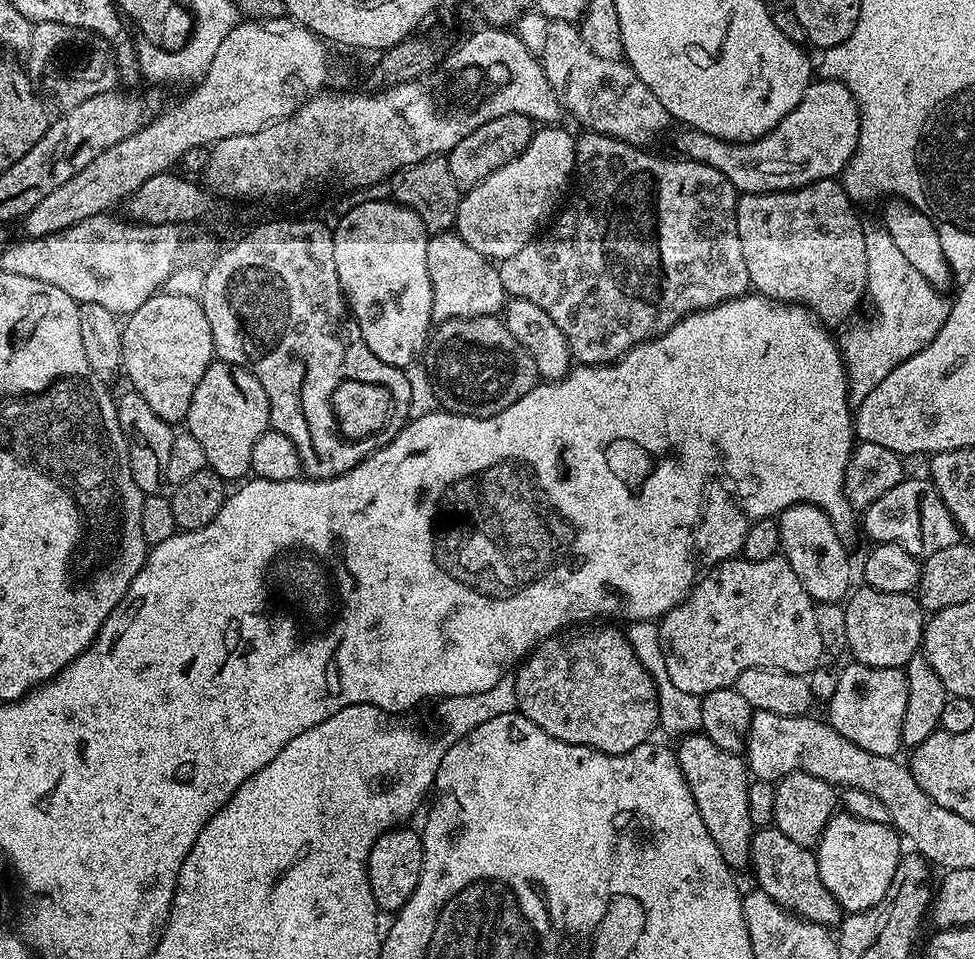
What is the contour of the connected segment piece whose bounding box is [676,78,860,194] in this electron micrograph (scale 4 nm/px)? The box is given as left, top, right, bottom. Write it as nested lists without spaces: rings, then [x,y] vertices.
[[[817,79],[809,84],[802,102],[771,128],[764,136],[747,142],[723,140],[714,134],[706,134],[697,128],[687,126],[679,129],[676,136],[676,148],[681,157],[702,162],[706,166],[714,166],[728,181],[735,186],[737,193],[745,192],[788,192],[792,188],[800,188],[803,184],[813,184],[819,180],[830,180],[839,177],[850,158],[856,153],[860,137],[860,108],[850,94],[846,85],[839,80]]]

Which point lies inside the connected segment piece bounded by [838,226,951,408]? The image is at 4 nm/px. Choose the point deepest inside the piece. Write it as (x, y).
(908, 312)

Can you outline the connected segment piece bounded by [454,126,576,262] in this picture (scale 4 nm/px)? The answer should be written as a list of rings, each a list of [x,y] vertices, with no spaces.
[[[541,127],[518,158],[461,195],[454,231],[466,246],[474,246],[478,254],[499,262],[518,254],[522,246],[536,239],[540,223],[557,211],[560,195],[569,191],[576,167],[576,140],[560,127]]]

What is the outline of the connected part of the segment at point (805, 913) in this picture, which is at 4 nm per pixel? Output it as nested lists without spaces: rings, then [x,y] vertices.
[[[775,826],[758,828],[752,834],[752,855],[750,872],[756,875],[759,891],[765,892],[781,907],[810,923],[825,926],[839,925],[842,919],[840,903],[822,886],[822,878],[818,874],[818,862],[813,849],[798,846],[798,842],[790,842],[782,830]]]

